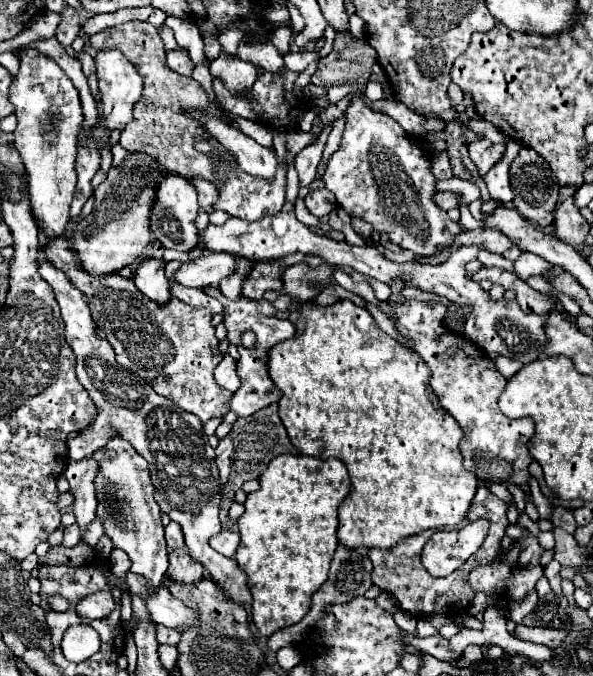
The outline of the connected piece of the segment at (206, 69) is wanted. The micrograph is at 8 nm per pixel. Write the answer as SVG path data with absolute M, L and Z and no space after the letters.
M204 60L204 64L198 64L196 68L194 68L194 72L192 72L192 78L194 80L198 80L202 86L204 86L204 90L206 92L210 92L212 96L214 96L214 92L212 92L212 74L210 74L210 62L212 60Z

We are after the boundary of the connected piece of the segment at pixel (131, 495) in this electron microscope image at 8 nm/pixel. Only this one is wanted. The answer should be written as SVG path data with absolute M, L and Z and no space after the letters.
M112 438L104 448L96 450L98 474L94 478L98 512L106 534L112 538L114 548L122 548L132 560L132 572L150 580L152 588L158 588L168 568L168 552L164 540L164 526L160 520L160 506L154 500L156 488L150 480L148 462L122 438Z

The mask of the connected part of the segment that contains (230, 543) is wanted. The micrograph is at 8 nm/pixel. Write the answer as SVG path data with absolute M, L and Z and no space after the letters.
M222 530L218 536L210 538L210 546L226 558L234 558L238 544L240 544L240 536L230 530Z

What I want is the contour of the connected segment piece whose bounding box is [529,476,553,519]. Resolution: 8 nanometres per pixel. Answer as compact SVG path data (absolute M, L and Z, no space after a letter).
M530 476L529 479L530 493L532 500L537 507L541 519L549 519L552 514L552 507L547 498L541 493L538 481Z

